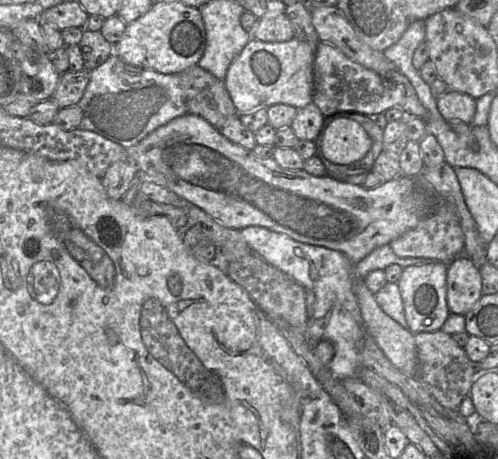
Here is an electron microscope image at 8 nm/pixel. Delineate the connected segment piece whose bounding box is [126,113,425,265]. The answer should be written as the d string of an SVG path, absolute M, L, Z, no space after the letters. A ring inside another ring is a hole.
M186 113L155 129L136 145L126 148L140 173L196 205L226 228L261 226L292 239L343 253L357 264L376 248L389 245L415 228L425 214L420 176L399 175L375 189L352 185L329 176L313 176L304 169L281 167L274 158L260 158L226 138L202 117Z

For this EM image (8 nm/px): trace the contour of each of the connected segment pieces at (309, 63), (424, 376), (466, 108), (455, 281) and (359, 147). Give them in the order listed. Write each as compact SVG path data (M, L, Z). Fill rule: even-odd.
M297 37L286 42L263 42L251 38L230 65L224 79L238 113L275 104L287 104L299 109L311 103L315 50Z
M441 329L415 333L414 339L417 349L416 378L443 407L458 410L477 378L477 365L468 358L464 348Z
M446 92L436 100L436 105L446 121L462 121L470 125L476 112L476 99L459 92Z
M465 254L448 264L447 305L451 313L466 315L482 296L479 265Z
M335 118L320 134L321 152L329 161L338 165L353 166L371 149L371 140L357 122Z

